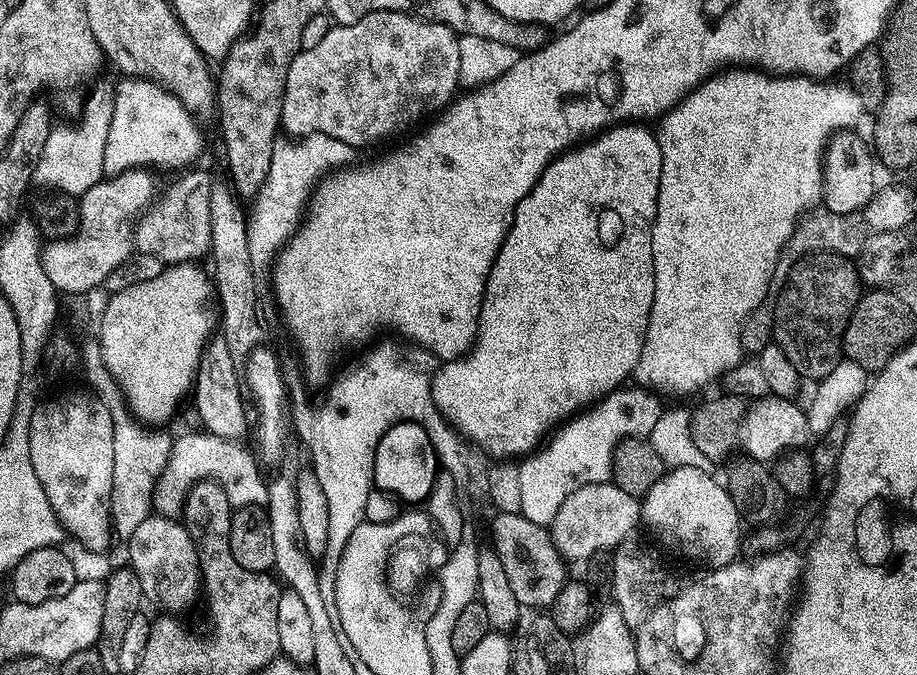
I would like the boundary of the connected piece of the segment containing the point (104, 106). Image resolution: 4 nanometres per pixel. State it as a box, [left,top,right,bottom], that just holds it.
[34,83,116,197]

